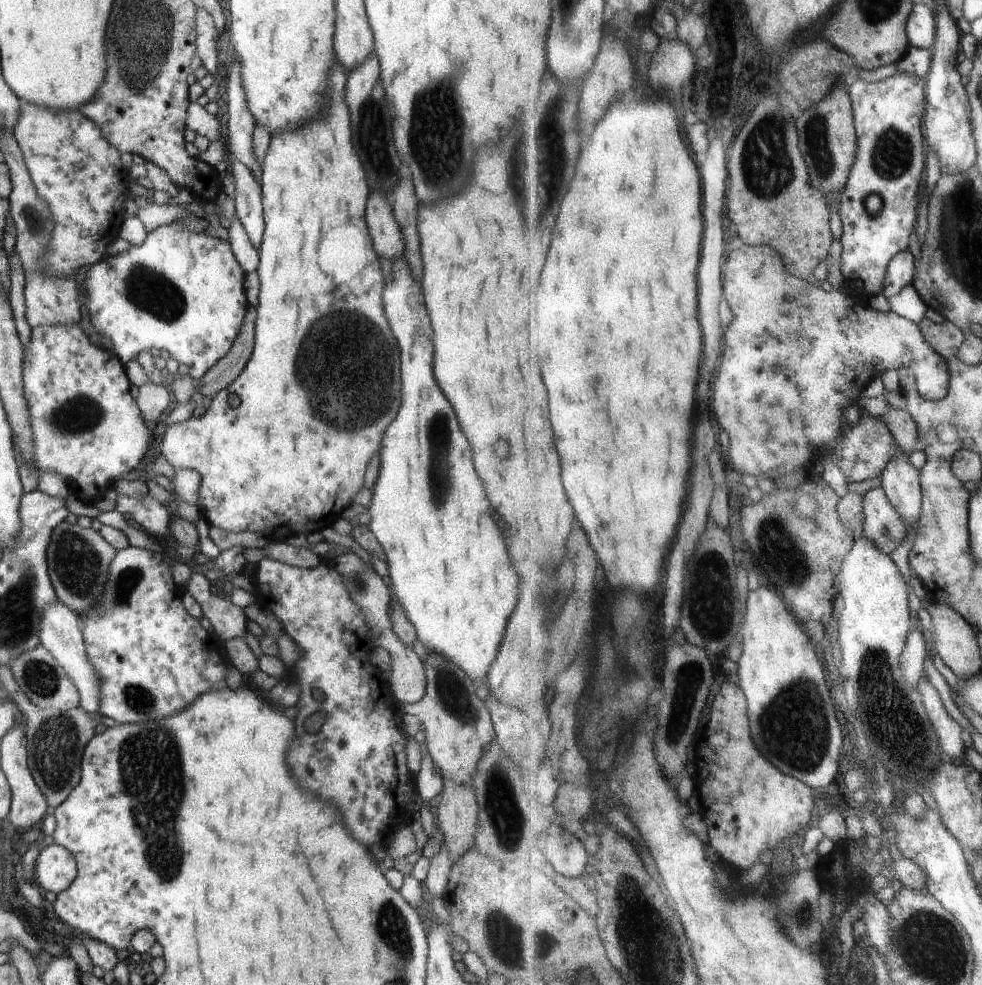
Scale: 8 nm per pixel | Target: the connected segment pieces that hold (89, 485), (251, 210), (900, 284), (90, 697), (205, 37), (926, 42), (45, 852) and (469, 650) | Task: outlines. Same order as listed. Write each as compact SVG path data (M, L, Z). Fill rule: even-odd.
M80 323L37 326L31 332L23 354L22 382L34 438L34 464L38 471L64 476L77 498L92 504L98 496L112 489L115 482L135 475L143 466L154 432L140 414L125 365L110 347L103 347L90 338Z
M226 160L234 178L236 216L244 227L252 246L262 246L265 222L263 219L262 192L254 175L239 160Z
M906 249L902 254L898 254L889 266L884 295L891 298L902 294L904 288L910 288L914 284L917 270L916 256L912 254L912 250Z
M56 602L56 604L48 606L42 612L40 634L38 636L40 639L39 644L44 646L48 650L48 654L51 654L56 659L56 662L64 669L66 676L70 678L70 682L78 690L80 695L79 707L90 714L96 714L100 710L100 682L98 682L98 674L96 674L92 662L88 660L88 654L86 654L84 646L84 636L82 636L80 627L81 621L79 616L76 616L62 602Z
M196 6L196 54L210 74L216 74L219 60L216 51L216 26L214 20L204 8Z
M914 4L914 12L908 23L911 44L924 49L932 49L936 44L936 18L926 4Z
M56 844L42 848L35 866L34 880L42 891L65 891L77 875L72 853Z
M403 258L393 262L392 278L386 280L384 283L384 294L382 294L382 302L384 302L384 314L386 314L386 320L388 320L388 326L396 338L396 342L400 350L400 386L402 386L402 404L400 404L400 410L396 414L396 418L392 420L392 424L388 426L388 430L384 432L384 438L380 442L380 450L378 450L378 456L380 456L380 474L378 474L378 480L376 480L376 486L372 491L372 504L368 510L370 514L370 523L367 527L370 532L376 536L380 546L384 548L384 554L386 554L386 560L388 560L388 572L391 580L392 595L397 597L398 604L402 606L406 618L412 623L412 626L416 629L417 639L432 652L440 654L442 658L446 658L448 662L454 662L464 674L472 679L477 685L483 682L488 676L488 666L492 664L494 656L496 656L496 650L498 650L498 644L502 640L502 634L504 634L504 626L506 626L506 620L508 620L508 614L512 614L514 606L516 606L516 596L518 596L518 576L516 576L516 570L510 562L510 556L508 556L508 548L506 548L506 540L500 532L500 528L496 526L496 522L492 522L492 508L490 508L490 502L486 498L486 492L484 492L484 486L482 486L482 480L480 476L476 474L474 470L474 464L472 464L472 450L470 450L470 444L468 440L464 438L462 430L460 430L460 424L458 424L458 418L452 410L452 406L448 404L448 400L444 398L442 390L438 388L436 380L434 380L434 372L432 372L432 358L434 358L434 346L432 346L432 326L430 326L430 318L428 318L428 312L426 312L426 306L424 306L424 296L422 296L422 286L418 280L412 278L410 274L410 268L408 264L404 262Z

